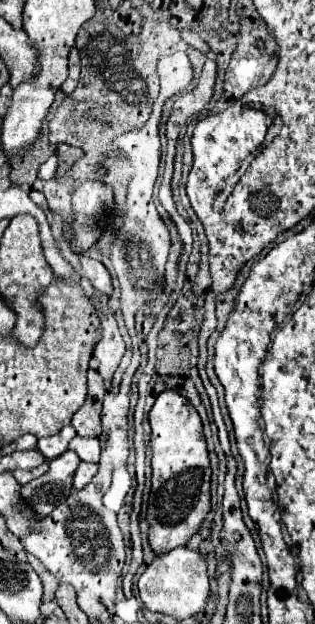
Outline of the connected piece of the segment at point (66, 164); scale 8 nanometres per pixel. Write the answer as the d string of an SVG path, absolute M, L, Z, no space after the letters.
M62 143L62 145L58 145L58 149L56 149L56 153L58 153L58 157L60 157L60 161L58 161L58 173L56 173L56 177L64 177L66 175L66 171L84 155L84 151L82 149L78 149L78 147L72 147L72 145L66 145L66 143Z

